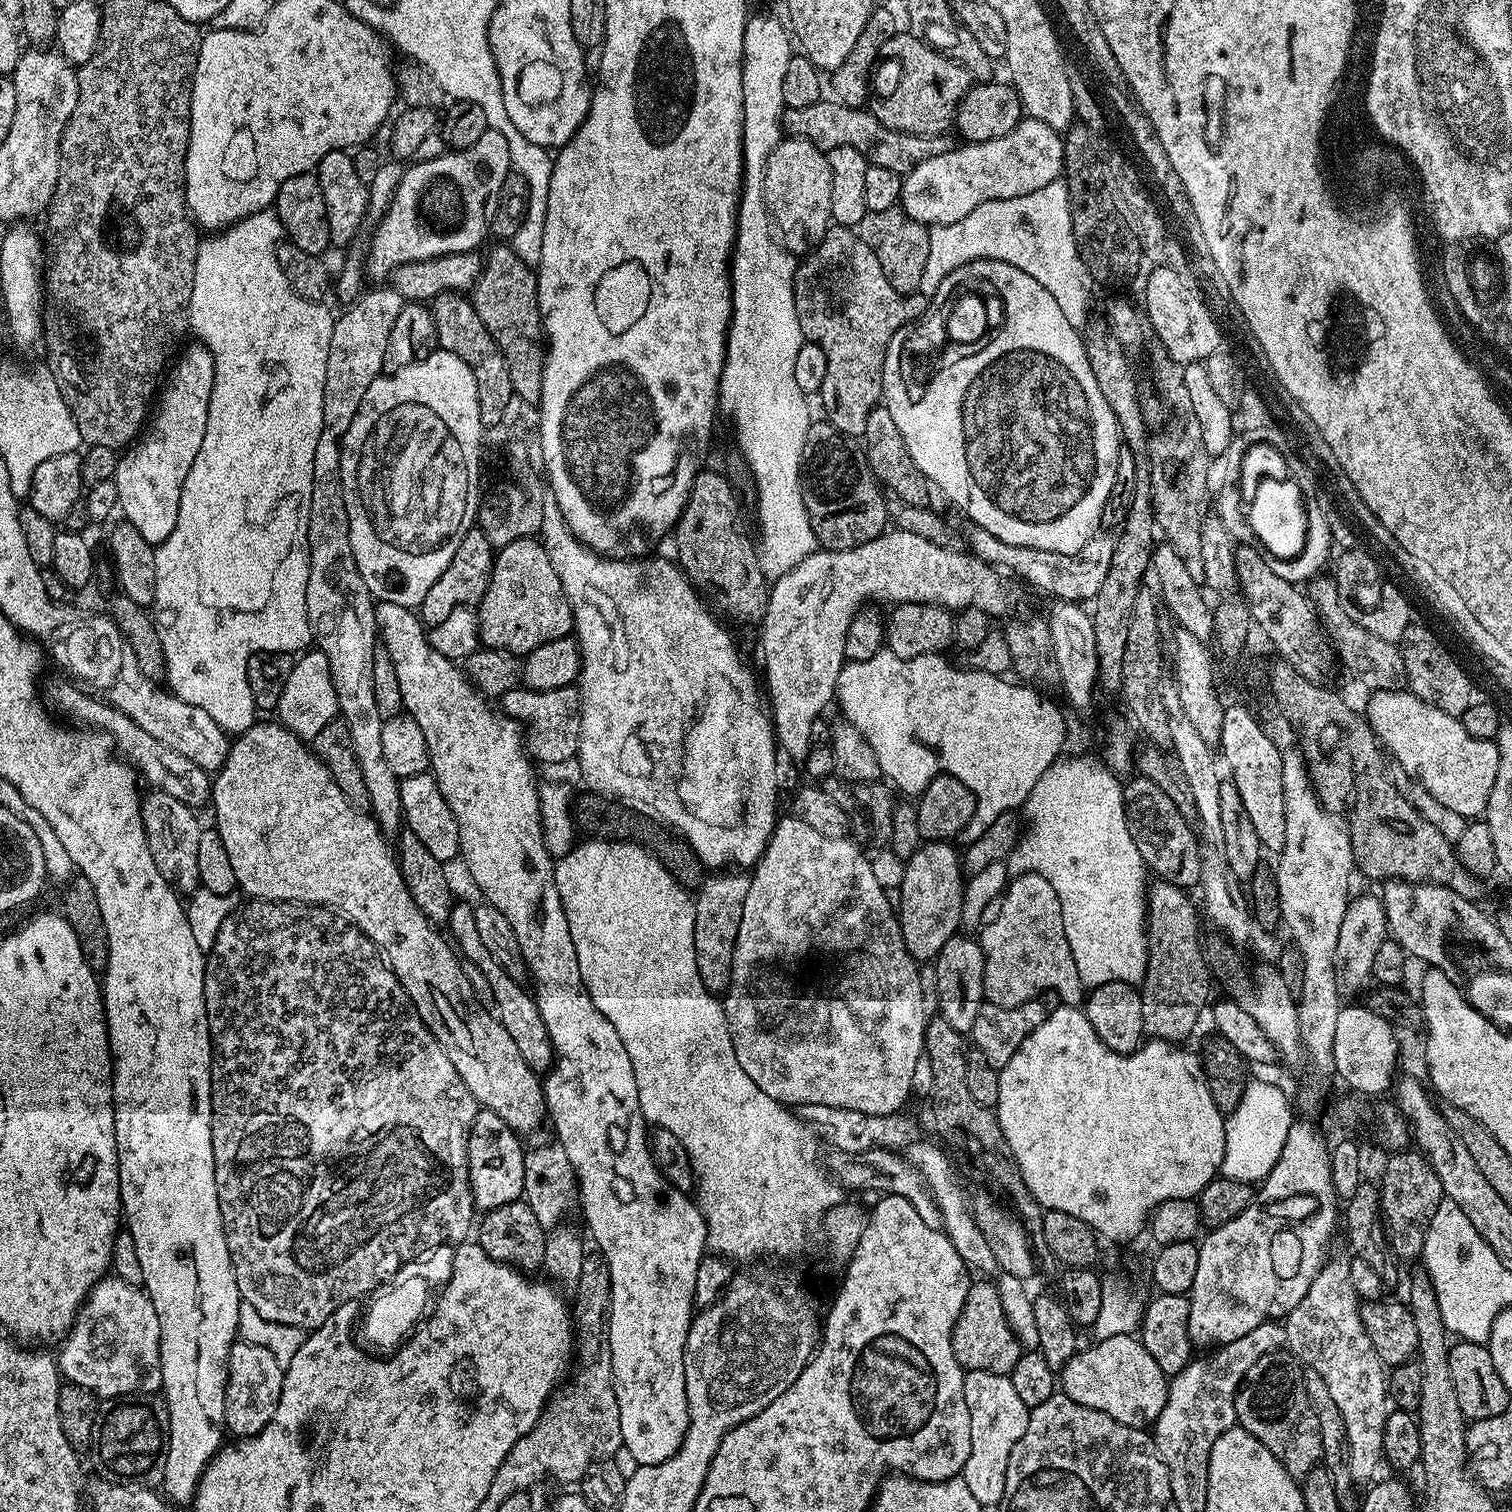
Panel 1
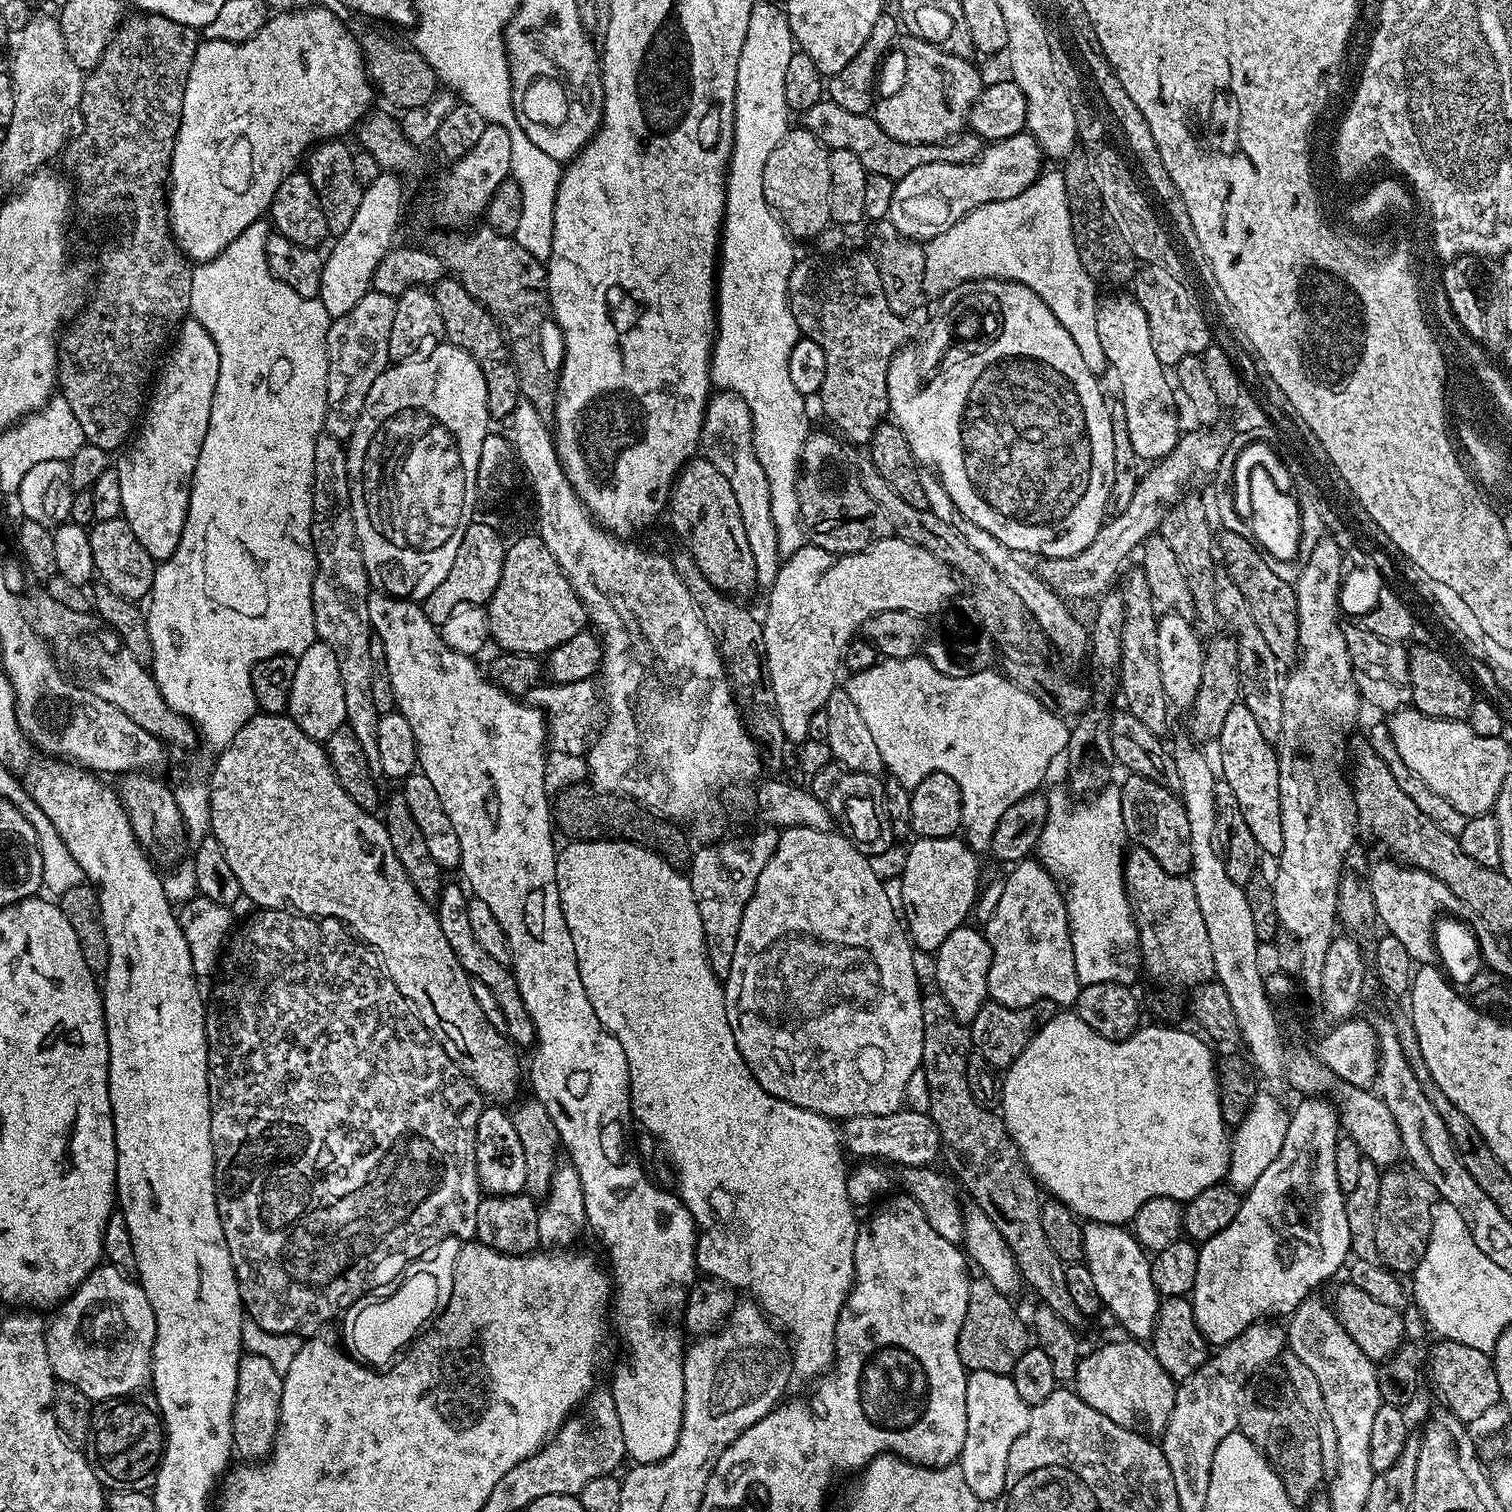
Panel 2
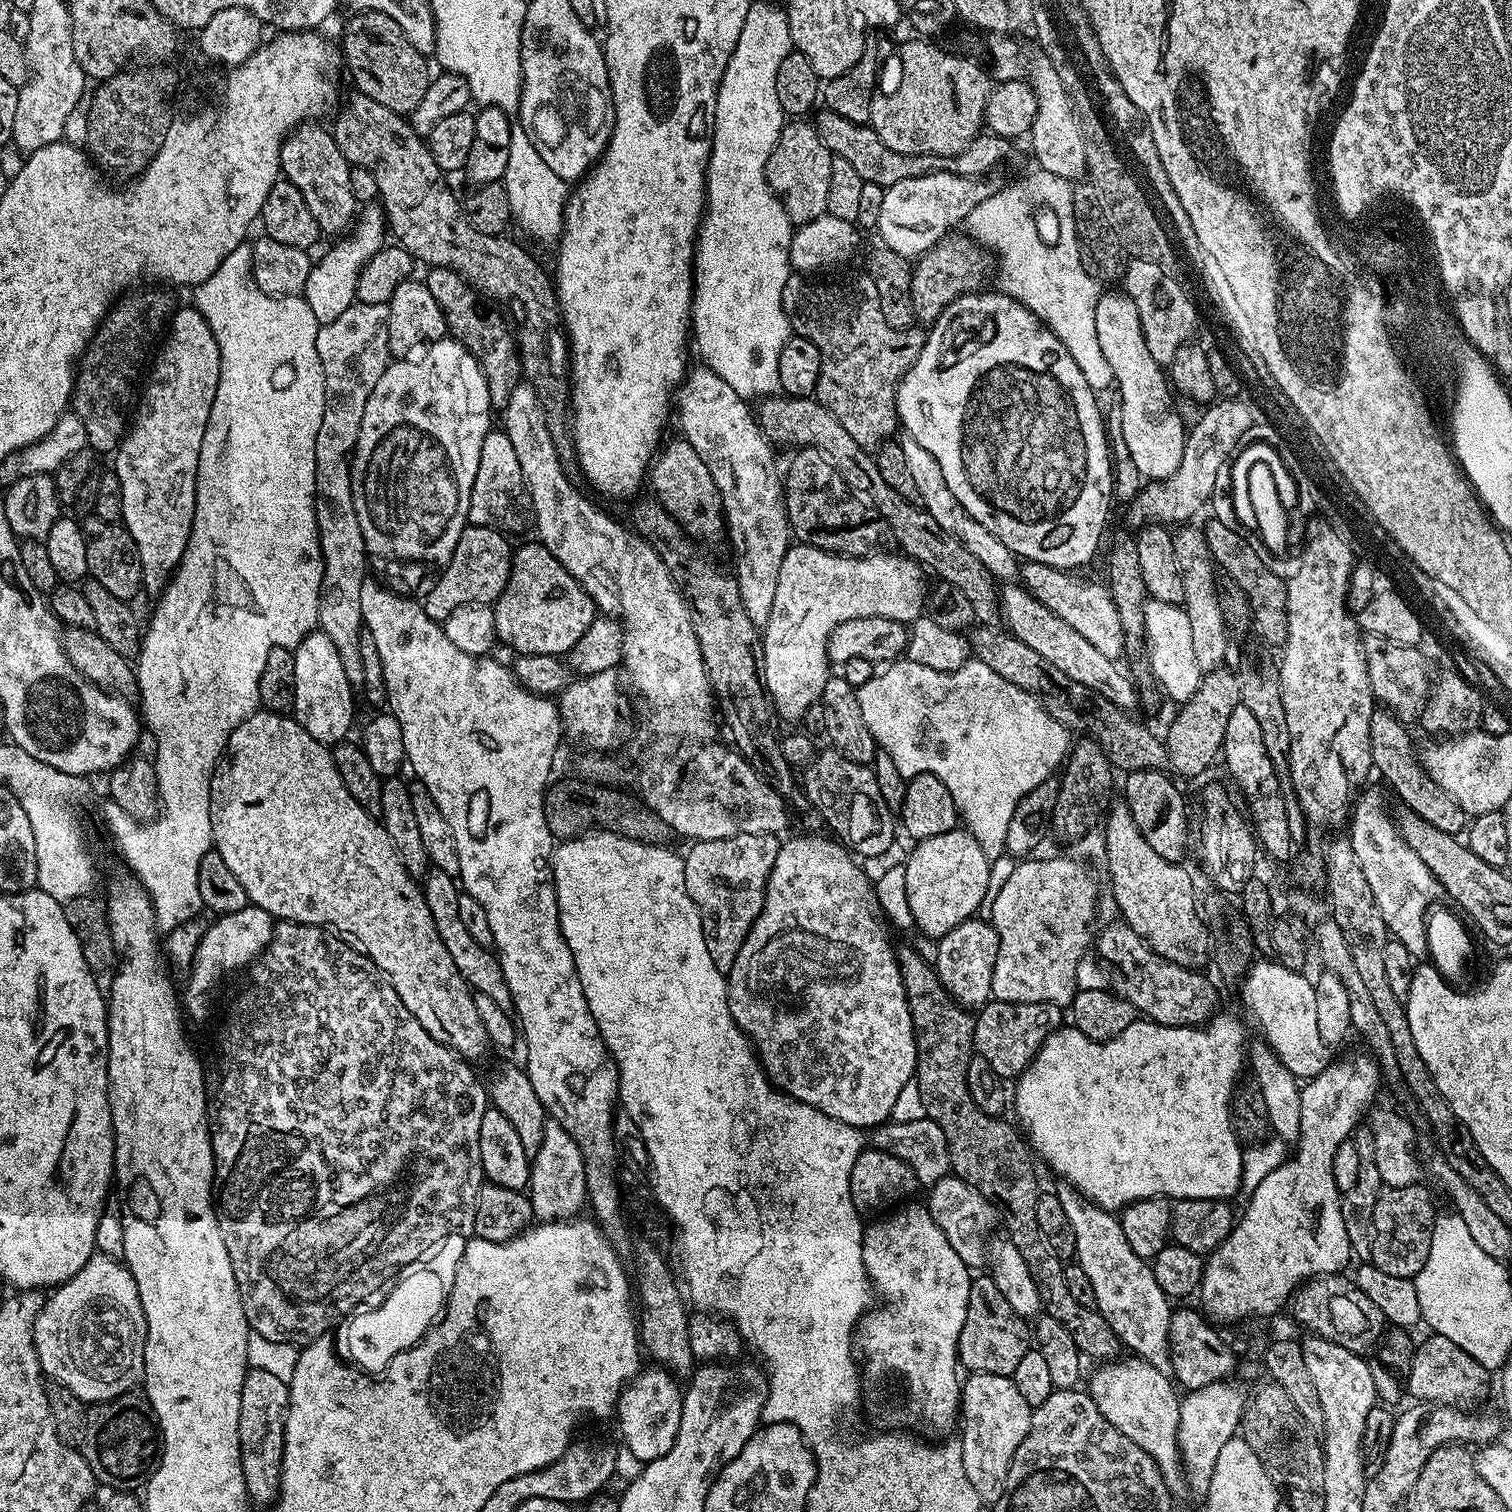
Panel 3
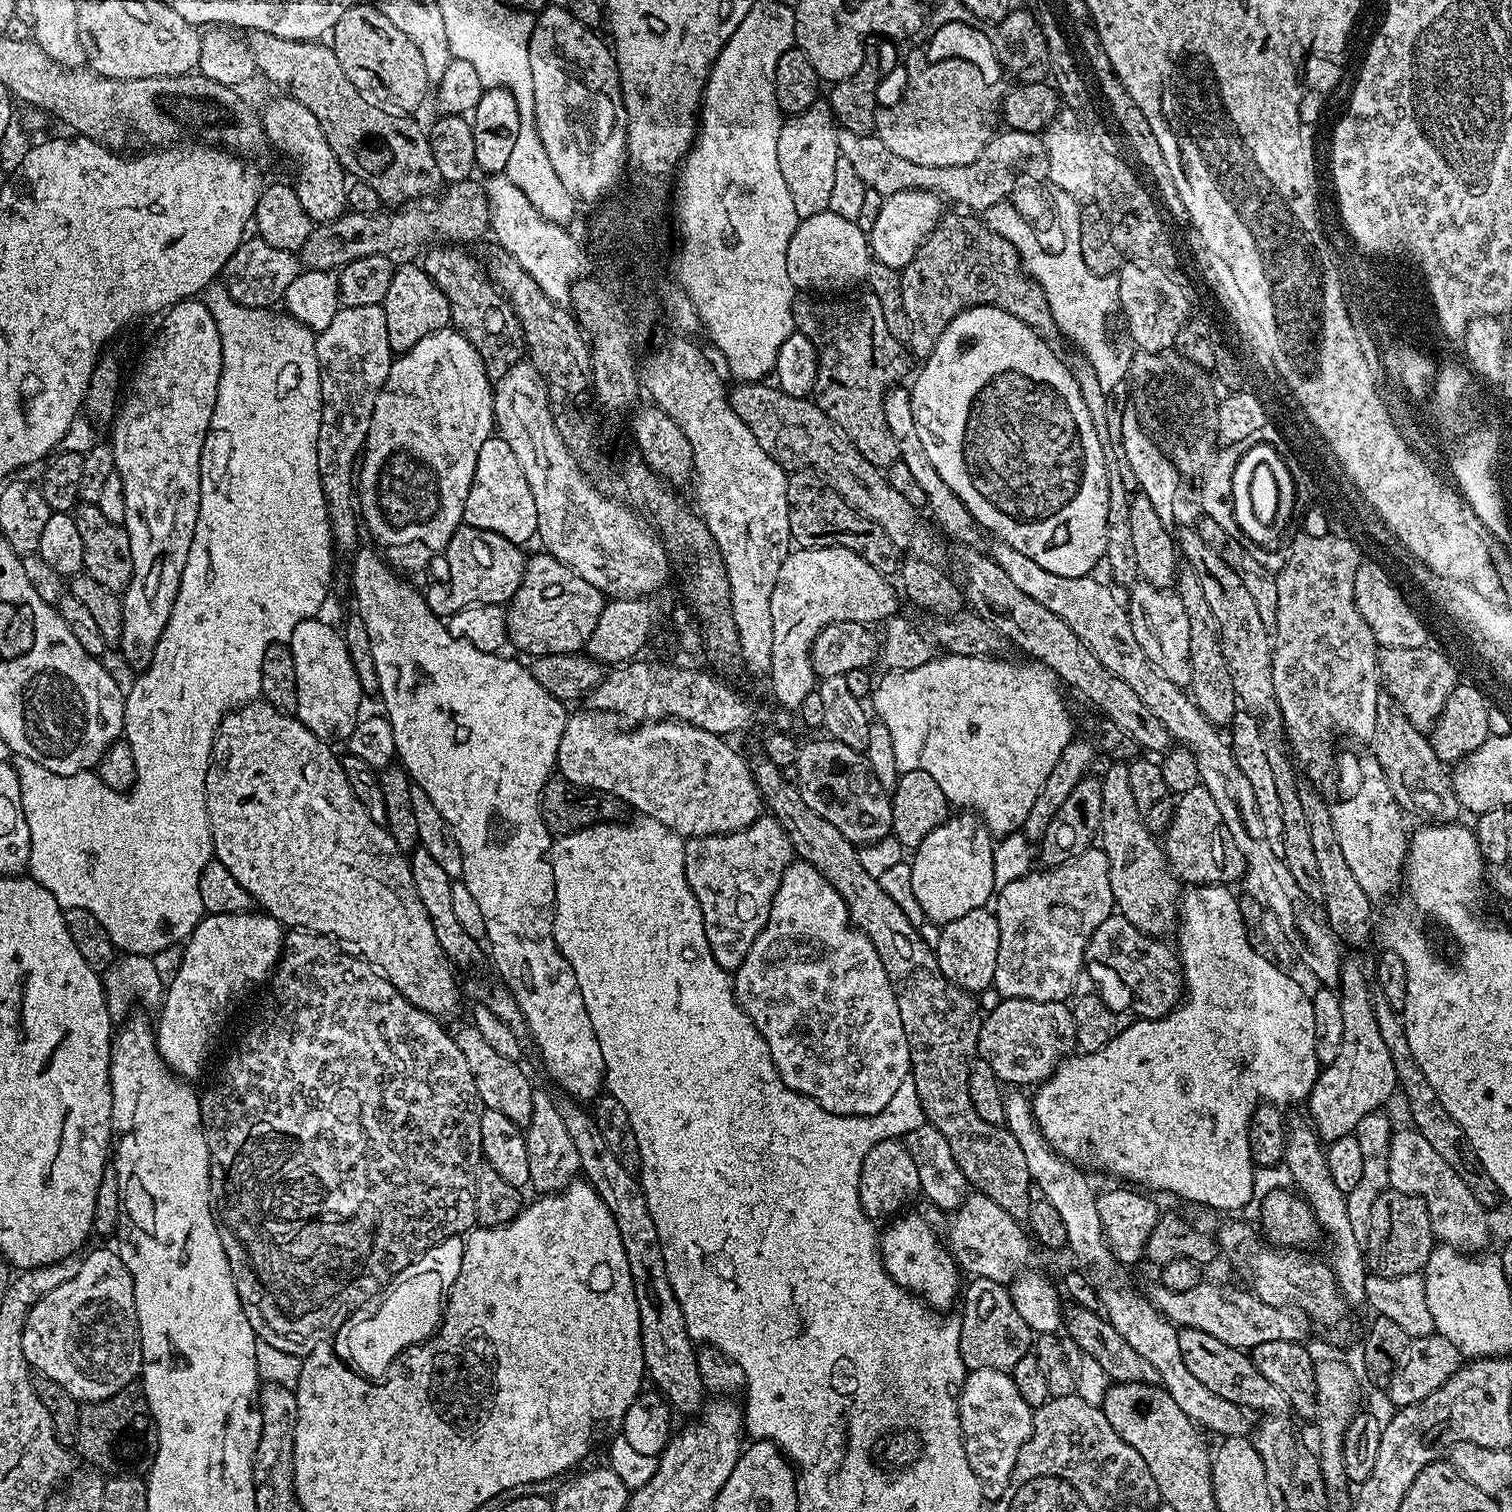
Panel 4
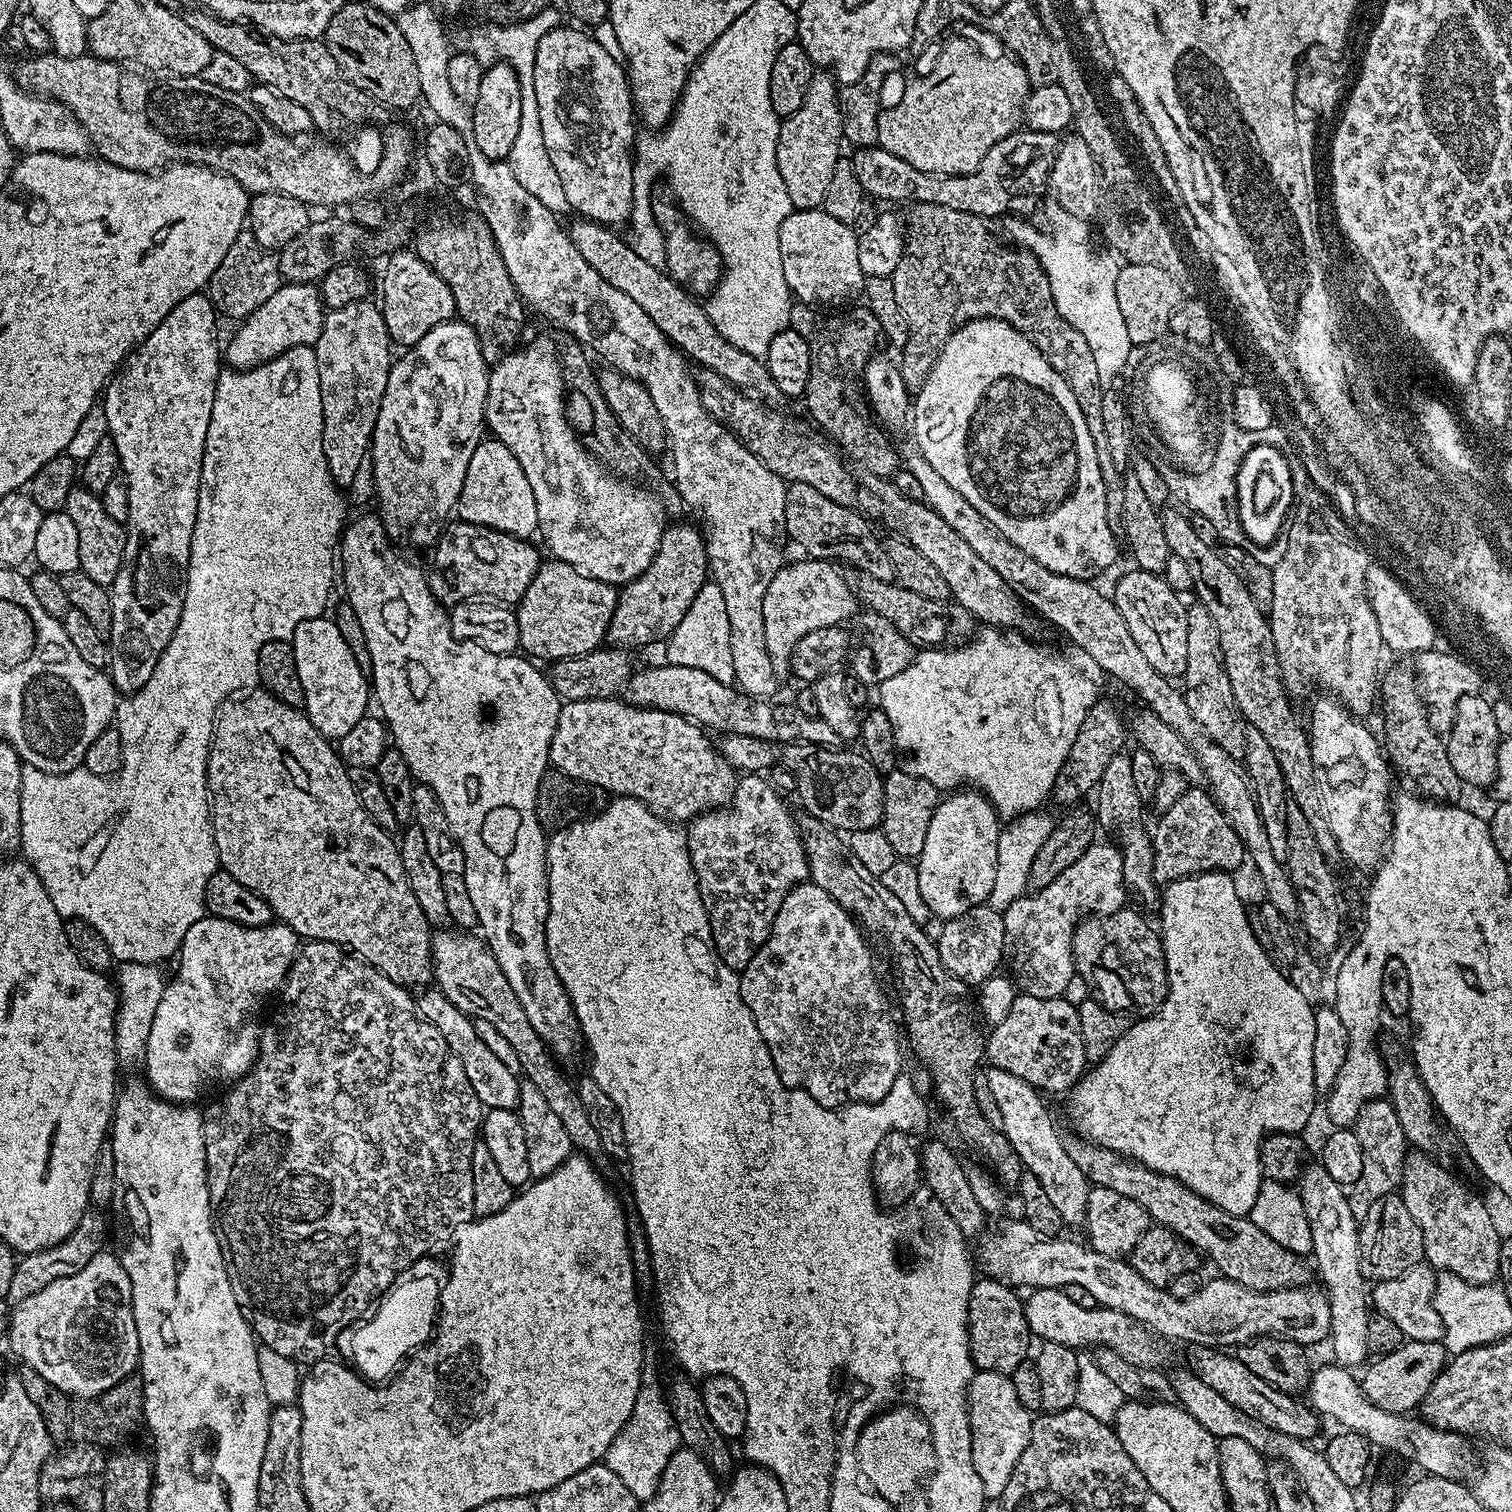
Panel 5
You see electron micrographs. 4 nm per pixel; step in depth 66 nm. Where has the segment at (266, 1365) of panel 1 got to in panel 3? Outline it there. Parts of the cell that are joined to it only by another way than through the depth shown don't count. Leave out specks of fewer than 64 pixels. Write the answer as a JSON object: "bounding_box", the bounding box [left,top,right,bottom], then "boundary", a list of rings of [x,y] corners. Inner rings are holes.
{"bounding_box":[238,1367,288,1505],"boundary":[[[249,1367],[242,1384],[242,1410],[238,1422],[242,1474],[253,1505],[271,1505],[280,1494],[280,1475],[284,1461],[284,1416],[288,1413],[288,1384],[273,1374]]]}

